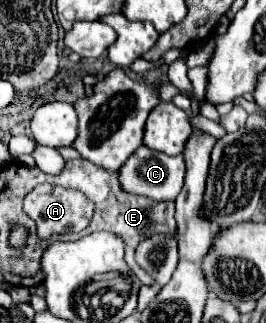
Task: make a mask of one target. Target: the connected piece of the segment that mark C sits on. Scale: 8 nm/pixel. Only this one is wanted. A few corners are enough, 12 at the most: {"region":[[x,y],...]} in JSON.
{"region":[[142,145],[120,169],[124,191],[174,201],[184,155]]}

